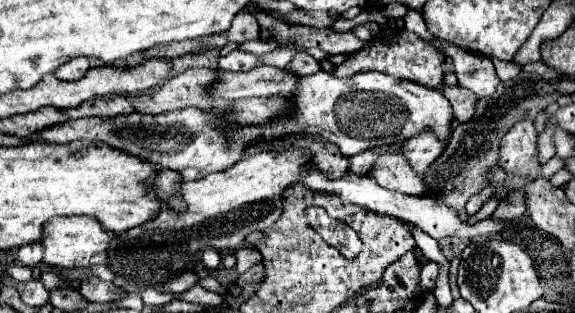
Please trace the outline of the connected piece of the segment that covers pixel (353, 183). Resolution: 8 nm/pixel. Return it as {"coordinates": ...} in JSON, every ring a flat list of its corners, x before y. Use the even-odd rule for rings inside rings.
{"coordinates":[[310,166,310,170,306,172,306,176,302,176,300,182,306,184,308,190,312,188,314,192,320,192,320,194,326,194,326,196,334,196,340,202,362,206,362,208,366,208,372,214,410,220,412,224,416,224,418,228,422,228,426,234,430,234,436,240,444,238,444,236,456,236,456,238,462,238,462,240,480,240,480,238,490,238,490,236,502,232,504,226,506,226,506,224,502,224,498,220,490,220,490,218,468,226,464,220,458,218,458,214,454,210,446,208,444,204,438,204,438,202,434,202,430,198,418,198,418,196,410,196,410,194,400,194,400,192,384,190,384,188,380,188,376,184,376,180,372,176,358,176,354,172,346,172,346,176,342,176,340,180,330,180,318,168]]}

